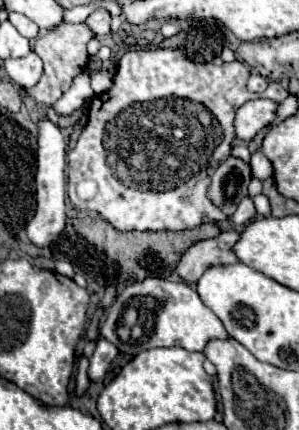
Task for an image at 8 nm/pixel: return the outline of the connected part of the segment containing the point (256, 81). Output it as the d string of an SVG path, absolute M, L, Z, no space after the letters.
M252 73L252 75L250 75L248 89L250 89L252 93L262 93L266 87L268 87L268 79L266 79L266 77L260 77L258 73Z

